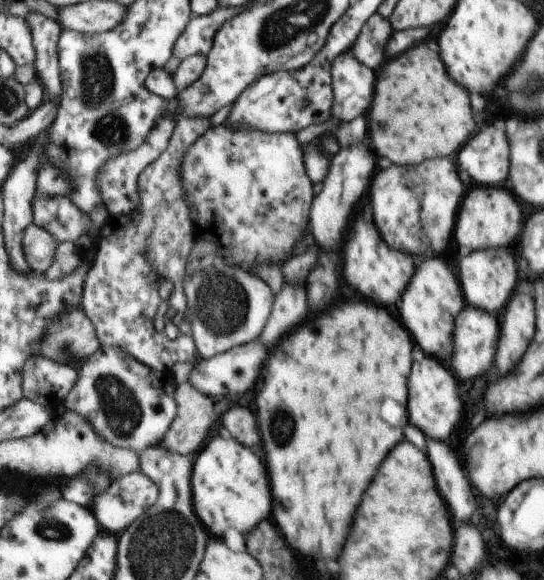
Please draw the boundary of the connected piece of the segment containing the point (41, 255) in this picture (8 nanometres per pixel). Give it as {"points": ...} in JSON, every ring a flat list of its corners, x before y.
{"points":[[32,222,23,233,22,249,26,261,36,274,44,275,52,265,57,248,55,239,42,227]]}

